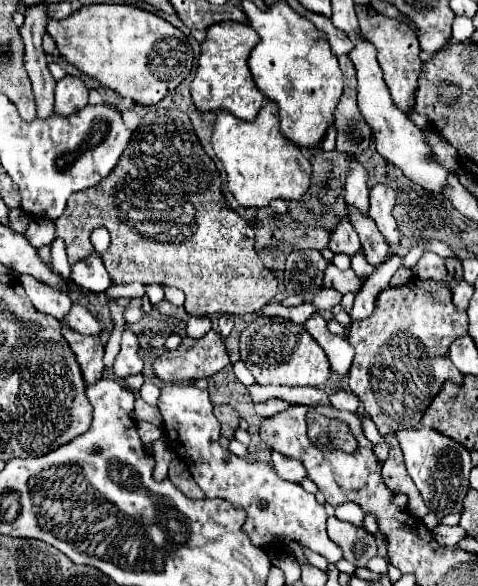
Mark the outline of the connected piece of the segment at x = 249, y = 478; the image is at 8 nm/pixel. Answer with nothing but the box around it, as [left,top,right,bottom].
[158,384,342,562]

